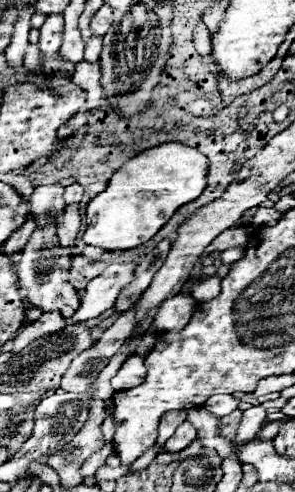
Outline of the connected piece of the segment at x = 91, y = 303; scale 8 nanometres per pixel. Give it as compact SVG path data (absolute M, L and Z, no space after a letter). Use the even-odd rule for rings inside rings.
M115 263L109 265L99 277L91 279L85 295L81 299L79 309L75 311L75 315L71 317L71 321L75 323L85 323L91 317L99 317L101 313L105 313L107 309L111 309L115 305L115 299L119 295L119 291L131 283L135 275L135 265L133 263Z

